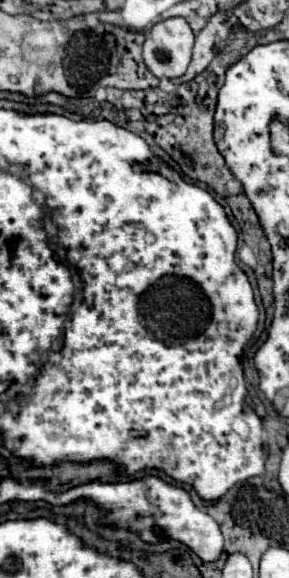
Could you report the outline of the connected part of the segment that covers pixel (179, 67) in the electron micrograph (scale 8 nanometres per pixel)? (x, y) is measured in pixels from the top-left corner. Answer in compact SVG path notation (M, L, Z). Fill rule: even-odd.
M182 17L160 21L146 35L144 63L158 79L182 77L188 69L194 33Z

